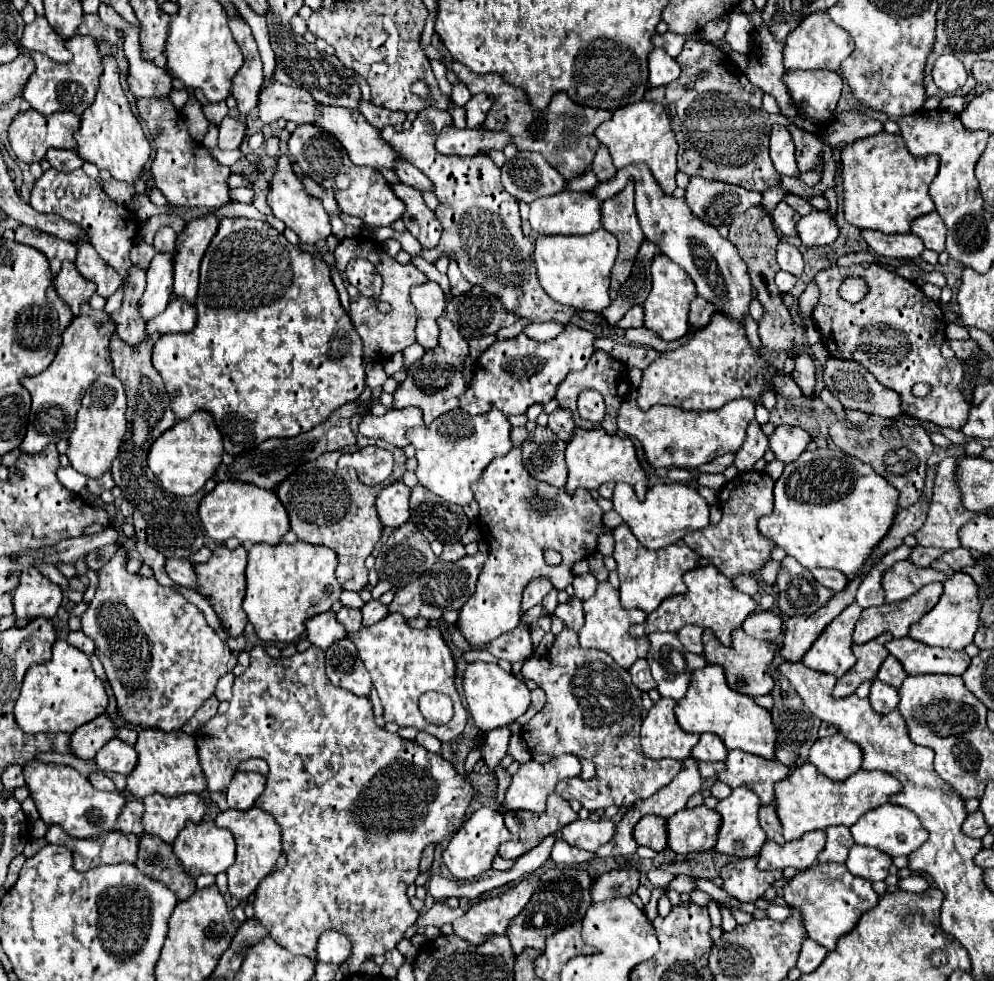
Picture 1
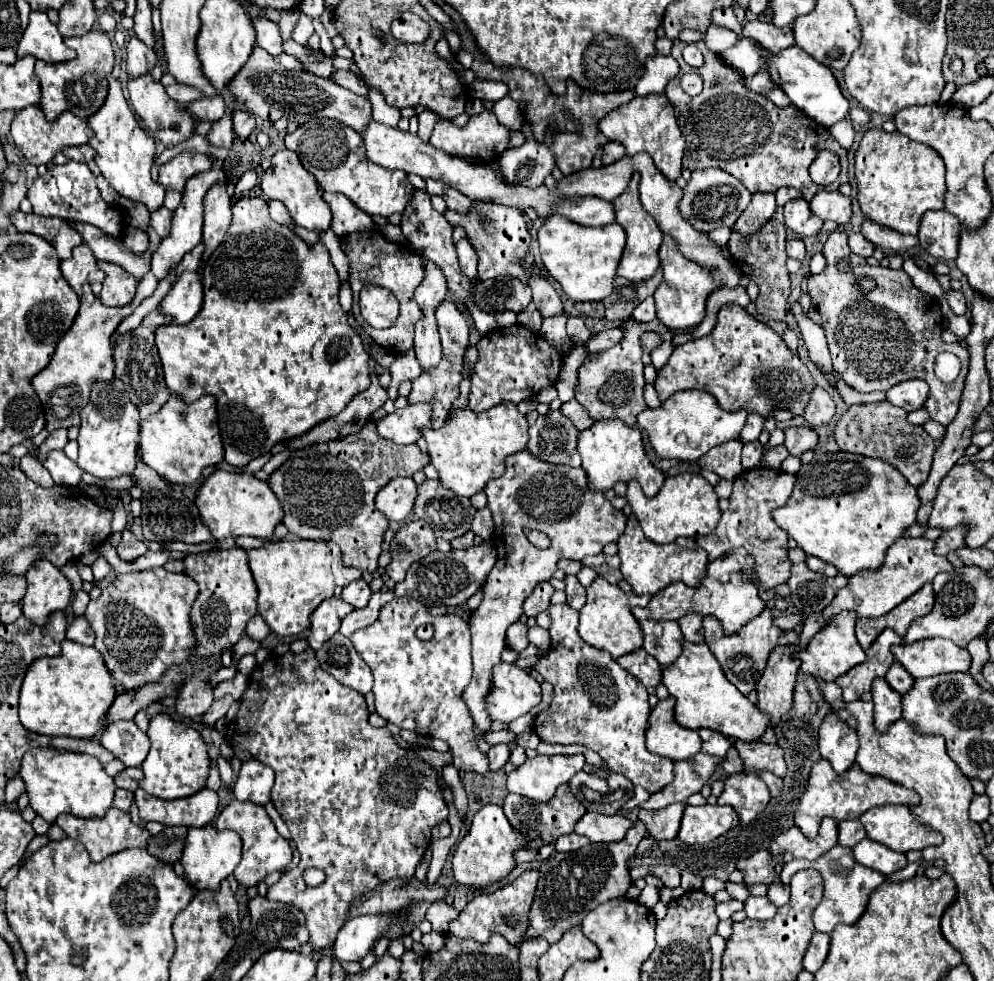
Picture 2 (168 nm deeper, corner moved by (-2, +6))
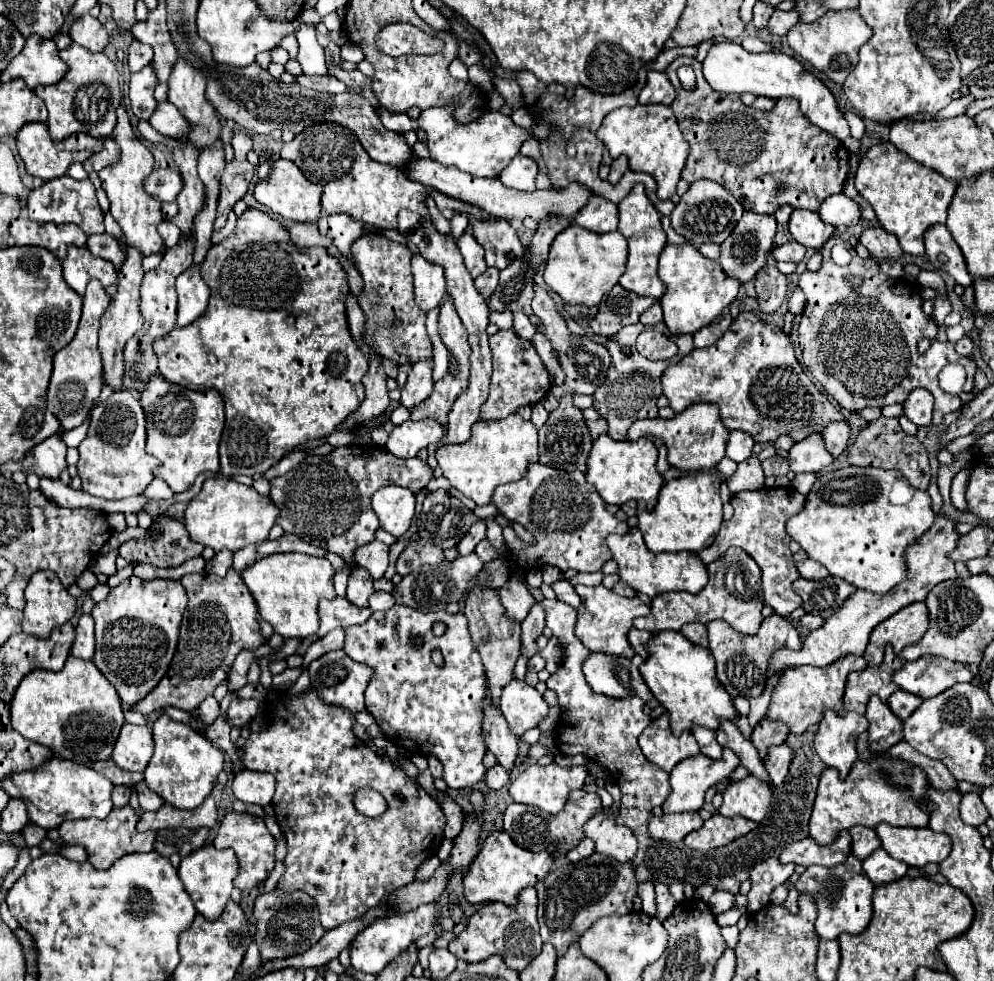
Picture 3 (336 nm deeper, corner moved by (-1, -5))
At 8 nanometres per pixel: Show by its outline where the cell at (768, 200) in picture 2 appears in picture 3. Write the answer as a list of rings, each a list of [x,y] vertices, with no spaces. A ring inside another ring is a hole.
[[[745,211],[743,219],[737,223],[737,227],[733,229],[733,233],[721,243],[721,269],[725,271],[725,275],[737,279],[741,285],[747,281],[753,281],[753,275],[765,265],[765,255],[773,245],[773,237],[775,237],[775,217],[773,215],[759,215],[753,211]]]

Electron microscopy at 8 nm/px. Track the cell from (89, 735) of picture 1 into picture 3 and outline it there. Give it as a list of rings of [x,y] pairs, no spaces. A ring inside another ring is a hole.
[[[233,567],[225,577],[189,573],[181,579],[181,585],[189,595],[189,605],[183,613],[177,653],[161,683],[149,691],[145,699],[131,705],[131,709],[141,715],[151,715],[169,705],[189,713],[195,711],[209,695],[213,695],[215,687],[227,679],[233,659],[241,649],[257,649],[265,643],[257,623],[259,611],[255,599]]]

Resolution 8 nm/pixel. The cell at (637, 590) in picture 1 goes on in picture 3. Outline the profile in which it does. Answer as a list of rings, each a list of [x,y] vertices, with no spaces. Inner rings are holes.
[[[639,527],[629,529],[625,535],[609,535],[607,545],[613,553],[613,559],[619,565],[619,577],[623,583],[633,587],[637,593],[647,597],[655,597],[669,591],[687,591],[699,593],[707,585],[707,569],[701,563],[697,553],[681,551],[681,553],[651,553],[641,537]]]

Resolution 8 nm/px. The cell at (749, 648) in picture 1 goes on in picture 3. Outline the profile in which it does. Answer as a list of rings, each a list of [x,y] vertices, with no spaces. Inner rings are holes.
[[[773,613],[771,617],[763,619],[759,631],[755,637],[749,635],[739,635],[737,631],[733,631],[725,621],[717,619],[711,621],[707,625],[707,633],[709,633],[709,649],[717,661],[717,679],[721,681],[721,685],[725,687],[725,691],[731,697],[757,697],[761,695],[763,687],[765,687],[765,677],[767,677],[767,669],[769,669],[769,661],[773,657],[773,653],[777,649],[783,647],[798,651],[802,648],[803,642],[795,627],[789,623],[789,619]]]

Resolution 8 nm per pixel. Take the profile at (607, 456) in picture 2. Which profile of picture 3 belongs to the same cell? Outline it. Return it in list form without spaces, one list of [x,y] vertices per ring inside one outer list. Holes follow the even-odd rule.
[[[601,435],[593,441],[589,459],[587,459],[587,481],[595,485],[597,493],[605,503],[623,505],[629,499],[643,499],[649,507],[655,507],[657,495],[663,487],[663,477],[655,469],[657,447],[649,439],[637,441],[613,441],[607,435]]]

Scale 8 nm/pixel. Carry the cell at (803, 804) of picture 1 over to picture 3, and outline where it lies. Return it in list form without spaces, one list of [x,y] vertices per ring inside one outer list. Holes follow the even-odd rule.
[[[878,757],[867,763],[858,759],[845,781],[839,781],[837,771],[827,767],[819,779],[817,799],[809,819],[809,837],[819,845],[829,845],[841,829],[853,825],[875,827],[881,821],[895,827],[927,827],[929,809],[921,809],[911,797],[923,797],[929,785],[929,779],[919,767],[905,761],[901,764],[899,759]],[[897,785],[908,786],[911,795],[899,795]]]

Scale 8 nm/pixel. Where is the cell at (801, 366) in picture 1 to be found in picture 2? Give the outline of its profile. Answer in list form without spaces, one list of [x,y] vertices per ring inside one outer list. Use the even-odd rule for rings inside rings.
[[[816,386],[814,392],[812,392],[812,398],[810,398],[810,404],[806,408],[806,422],[810,428],[818,428],[818,426],[824,426],[828,424],[836,414],[836,404],[832,400],[832,396],[828,392],[824,392],[824,388]]]

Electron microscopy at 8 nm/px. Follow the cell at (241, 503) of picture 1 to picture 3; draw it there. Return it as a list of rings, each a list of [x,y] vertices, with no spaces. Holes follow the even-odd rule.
[[[217,477],[205,479],[199,495],[191,499],[189,507],[185,509],[185,527],[191,539],[203,543],[205,547],[211,547],[215,551],[239,551],[247,545],[259,545],[267,541],[277,515],[279,511],[269,497],[259,495],[253,487],[227,481],[225,477]]]

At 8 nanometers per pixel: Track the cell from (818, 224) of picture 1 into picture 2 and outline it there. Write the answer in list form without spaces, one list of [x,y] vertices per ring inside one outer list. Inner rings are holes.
[[[834,190],[834,192],[818,192],[818,196],[814,196],[810,200],[810,208],[822,220],[834,220],[838,224],[846,224],[850,220],[850,216],[852,216],[850,198],[846,198],[838,190]]]

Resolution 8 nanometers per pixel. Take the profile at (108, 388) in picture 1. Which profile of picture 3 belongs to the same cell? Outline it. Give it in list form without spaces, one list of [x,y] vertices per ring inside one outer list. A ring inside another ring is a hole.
[[[115,391],[107,401],[91,409],[89,433],[81,441],[77,471],[83,491],[101,499],[123,499],[141,495],[153,481],[153,467],[157,459],[145,451],[145,413],[141,401],[129,391]]]

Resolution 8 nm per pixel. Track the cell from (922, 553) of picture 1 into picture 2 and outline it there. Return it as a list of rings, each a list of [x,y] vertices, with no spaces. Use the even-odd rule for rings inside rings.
[[[956,526],[956,528],[952,528],[952,530],[946,530],[946,532],[936,540],[934,552],[938,552],[940,556],[946,556],[948,552],[954,552],[954,550],[966,546],[966,542],[964,542],[966,532],[968,532],[968,526]]]

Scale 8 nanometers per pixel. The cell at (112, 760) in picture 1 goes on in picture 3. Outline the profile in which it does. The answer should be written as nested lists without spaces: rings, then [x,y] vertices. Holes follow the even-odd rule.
[[[125,723],[121,727],[121,733],[117,737],[117,743],[113,747],[111,759],[117,763],[117,767],[129,771],[129,773],[143,773],[149,765],[149,759],[153,755],[153,737],[149,727],[137,727]]]

